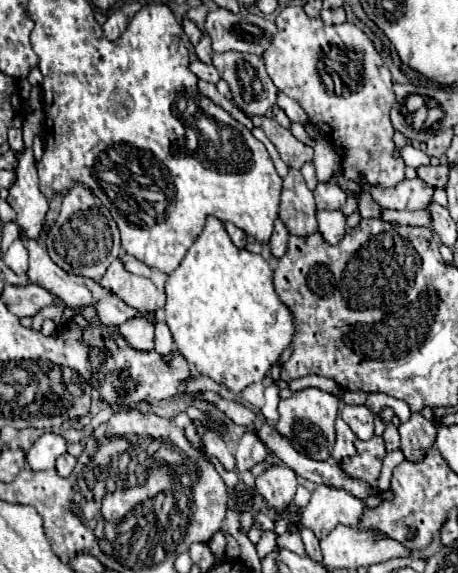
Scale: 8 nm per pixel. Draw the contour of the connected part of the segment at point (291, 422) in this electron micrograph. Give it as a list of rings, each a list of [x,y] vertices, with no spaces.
[[[308,387],[302,391],[296,391],[292,397],[282,399],[278,405],[280,411],[280,421],[276,425],[278,433],[282,437],[286,437],[290,441],[290,445],[316,461],[326,461],[332,455],[332,447],[334,447],[334,439],[336,439],[336,431],[334,431],[334,421],[338,415],[338,405],[340,401],[316,387]]]

